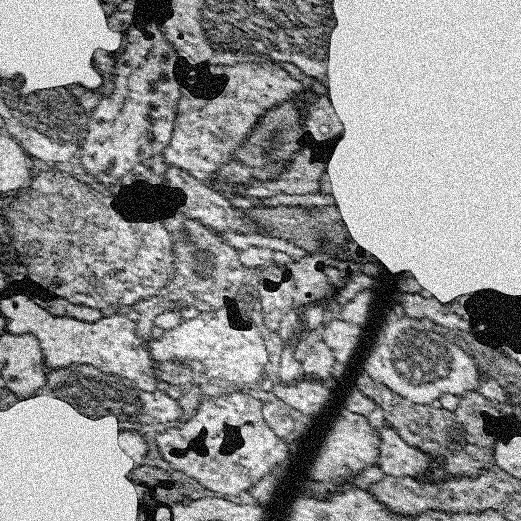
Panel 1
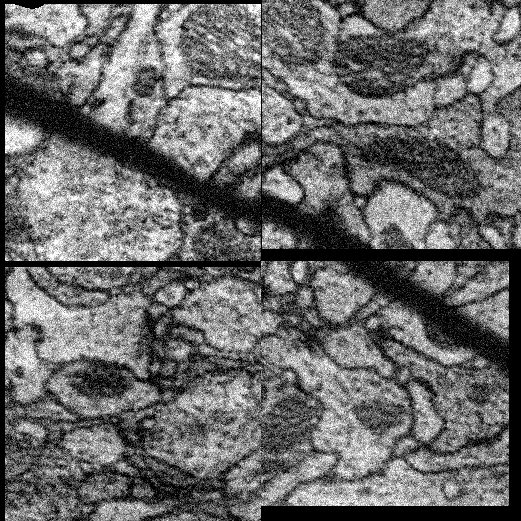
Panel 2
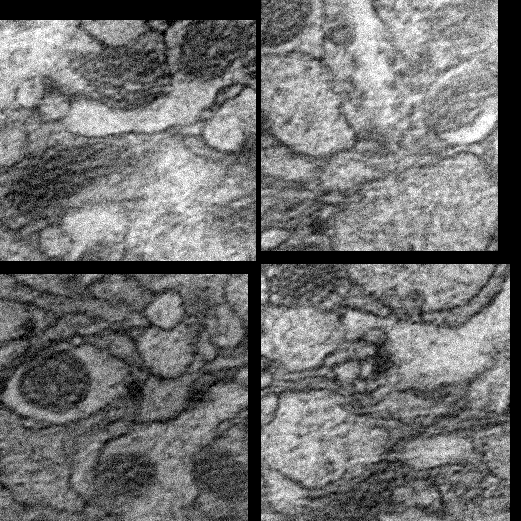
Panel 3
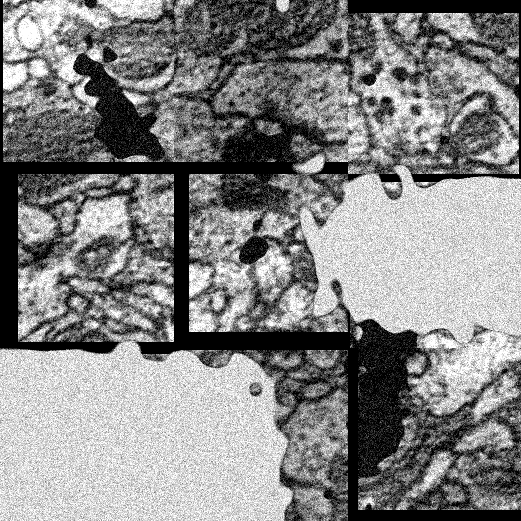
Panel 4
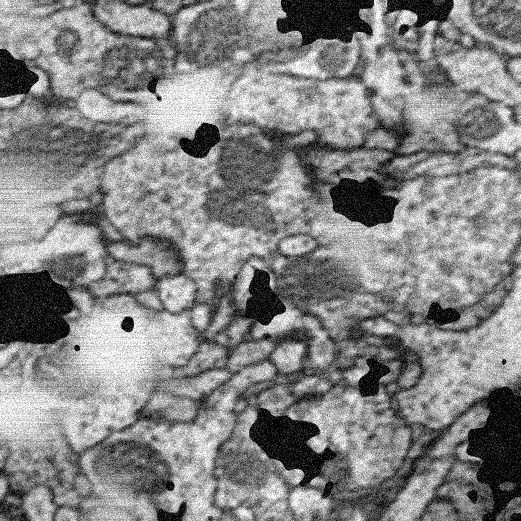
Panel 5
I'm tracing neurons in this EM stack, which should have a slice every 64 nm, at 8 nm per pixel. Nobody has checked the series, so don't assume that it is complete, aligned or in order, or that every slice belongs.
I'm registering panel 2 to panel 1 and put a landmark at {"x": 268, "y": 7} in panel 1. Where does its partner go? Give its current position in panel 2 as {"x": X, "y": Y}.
{"x": 252, "y": 24}

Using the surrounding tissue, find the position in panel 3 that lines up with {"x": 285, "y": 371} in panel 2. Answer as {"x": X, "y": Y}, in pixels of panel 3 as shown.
{"x": 224, "y": 424}

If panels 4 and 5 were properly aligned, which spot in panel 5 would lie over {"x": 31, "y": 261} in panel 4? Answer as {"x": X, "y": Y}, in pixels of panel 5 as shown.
{"x": 13, "y": 267}

